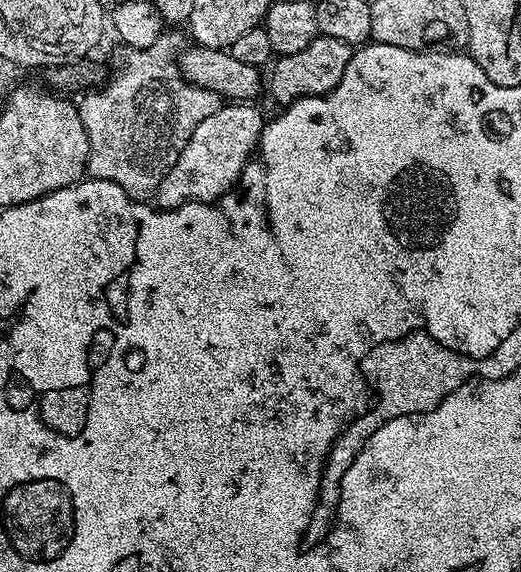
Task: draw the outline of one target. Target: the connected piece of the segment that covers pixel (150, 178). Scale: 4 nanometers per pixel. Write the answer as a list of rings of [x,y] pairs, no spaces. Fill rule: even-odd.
[[[167,33],[148,47],[124,50],[119,72],[107,84],[104,82],[98,89],[88,90],[82,96],[84,99],[77,103],[79,116],[89,137],[87,175],[92,179],[113,181],[113,185],[121,185],[121,189],[125,189],[125,193],[129,193],[129,197],[136,201],[150,200],[158,192],[165,173],[169,173],[177,157],[181,157],[181,149],[185,149],[189,137],[193,137],[193,129],[197,129],[205,117],[217,113],[217,109],[225,105],[223,96],[209,89],[194,87],[180,73],[177,62],[180,50],[181,43],[170,39]]]

